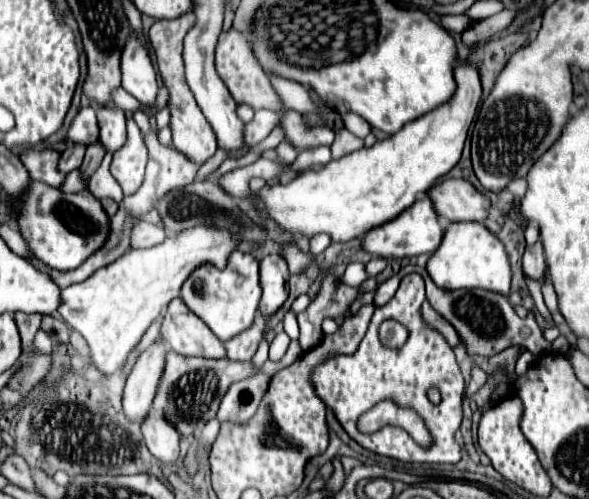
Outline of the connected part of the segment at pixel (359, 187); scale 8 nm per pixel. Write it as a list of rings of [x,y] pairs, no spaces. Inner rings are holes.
[[[456,63],[454,77],[458,83],[454,97],[434,109],[434,113],[426,113],[426,117],[404,125],[396,135],[378,141],[370,149],[348,153],[338,161],[330,161],[320,171],[304,171],[288,185],[264,187],[260,197],[272,219],[290,233],[308,237],[328,233],[332,241],[362,237],[370,229],[396,219],[444,177],[462,155],[482,87],[476,67]]]

